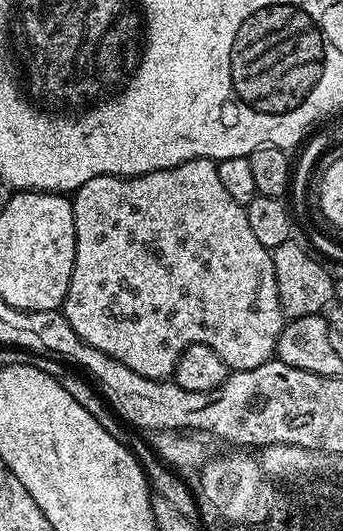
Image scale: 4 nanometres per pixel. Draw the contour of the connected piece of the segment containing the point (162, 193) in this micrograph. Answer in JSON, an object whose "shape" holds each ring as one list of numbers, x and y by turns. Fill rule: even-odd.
{"shape":[[195,158,186,160,174,168,166,168,158,172,146,172,133,178,118,176,94,176,94,180,86,180,82,188,71,195,74,212,74,236,76,237,76,259,70,276,70,288,64,297,62,313,70,320,70,328,82,336,86,344,114,356,126,368,134,368,138,376,168,380,176,373,176,361,182,356,187,346,206,344,222,356,229,371,258,368,258,364,266,364,276,358,276,345,279,334,286,323,284,309,278,300,278,280,274,280,274,260,272,251,267,250,250,229,250,220,246,220,246,208,238,204,226,193,218,177,216,162,211,158]]}

